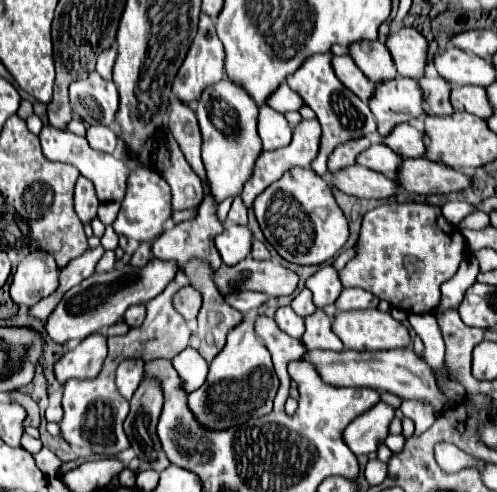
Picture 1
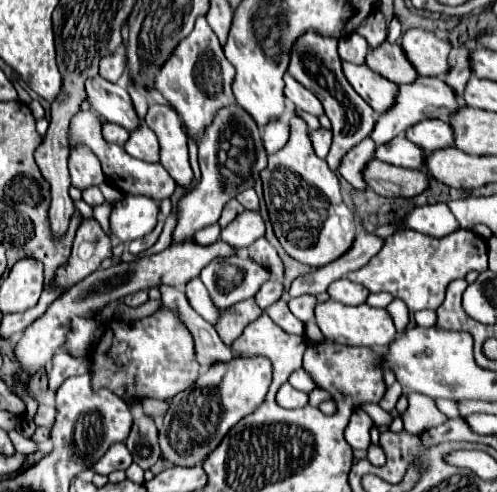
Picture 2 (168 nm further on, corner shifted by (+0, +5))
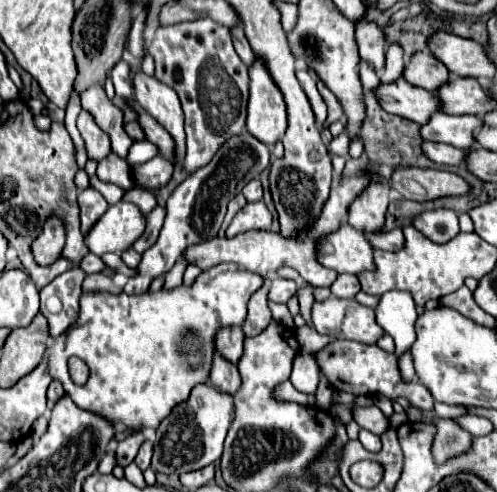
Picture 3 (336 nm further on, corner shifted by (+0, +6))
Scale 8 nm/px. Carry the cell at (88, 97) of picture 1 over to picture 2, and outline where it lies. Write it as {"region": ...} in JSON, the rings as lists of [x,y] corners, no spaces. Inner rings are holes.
{"region":[[[93,77],[89,83],[85,83],[87,99],[91,107],[111,123],[119,123],[127,131],[139,129],[139,115],[133,107],[133,101],[127,93],[127,89],[113,85],[105,81],[103,77]]]}

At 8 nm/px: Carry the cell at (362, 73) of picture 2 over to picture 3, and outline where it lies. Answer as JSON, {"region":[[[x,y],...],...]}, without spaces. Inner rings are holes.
{"region":[[[397,78],[389,84],[379,84],[373,92],[385,112],[417,124],[425,124],[429,116],[437,112],[437,96],[423,88],[411,86],[403,78]]]}

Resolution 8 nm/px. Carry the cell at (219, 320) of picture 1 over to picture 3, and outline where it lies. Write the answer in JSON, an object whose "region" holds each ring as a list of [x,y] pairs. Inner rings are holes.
{"region":[[[265,282],[249,300],[249,312],[241,326],[245,337],[259,334],[271,322],[271,310],[267,306],[267,292],[269,292],[269,284]]]}

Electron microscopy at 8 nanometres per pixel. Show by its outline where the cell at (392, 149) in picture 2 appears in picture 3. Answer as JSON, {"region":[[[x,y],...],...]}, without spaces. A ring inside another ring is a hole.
{"region":[[[421,142],[421,152],[435,164],[461,164],[467,154],[467,150],[457,150],[439,142]]]}

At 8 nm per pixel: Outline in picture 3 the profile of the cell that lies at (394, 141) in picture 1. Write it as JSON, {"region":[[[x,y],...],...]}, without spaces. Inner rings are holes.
{"region":[[[443,112],[431,114],[429,122],[421,126],[421,138],[431,142],[443,142],[467,150],[473,144],[475,130],[481,128],[481,118],[477,116],[449,116]]]}

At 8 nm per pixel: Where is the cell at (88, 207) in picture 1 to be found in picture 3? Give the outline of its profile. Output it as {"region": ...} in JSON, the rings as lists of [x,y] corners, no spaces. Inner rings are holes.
{"region":[[[81,110],[79,118],[77,118],[77,128],[79,128],[81,138],[85,142],[87,158],[101,162],[111,152],[111,144],[109,144],[107,134],[97,128],[97,124],[91,118],[91,114],[87,114],[85,110]]]}

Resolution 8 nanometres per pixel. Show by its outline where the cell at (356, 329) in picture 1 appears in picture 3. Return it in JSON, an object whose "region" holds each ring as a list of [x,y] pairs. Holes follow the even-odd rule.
{"region":[[[331,296],[323,302],[315,302],[311,316],[317,332],[329,338],[375,344],[385,334],[375,320],[375,310],[361,306],[357,300],[339,300]]]}

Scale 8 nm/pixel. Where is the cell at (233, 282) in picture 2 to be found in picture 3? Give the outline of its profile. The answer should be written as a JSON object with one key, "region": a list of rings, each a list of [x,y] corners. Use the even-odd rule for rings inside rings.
{"region":[[[219,264],[219,266],[213,266],[213,270],[205,270],[197,276],[195,284],[193,286],[177,286],[169,292],[165,290],[159,290],[159,292],[145,292],[141,296],[127,296],[125,292],[115,296],[115,294],[83,294],[81,296],[81,312],[79,312],[79,318],[77,322],[67,330],[65,334],[65,358],[69,356],[77,356],[81,358],[87,366],[89,366],[89,380],[79,386],[73,382],[71,374],[69,374],[69,366],[55,366],[55,344],[49,348],[51,354],[49,354],[49,374],[55,378],[55,380],[61,380],[63,382],[63,388],[65,392],[73,398],[73,402],[77,402],[79,408],[83,410],[91,410],[95,414],[101,414],[103,418],[107,418],[109,422],[113,424],[123,424],[123,426],[131,426],[135,430],[143,430],[143,428],[157,428],[159,422],[173,410],[175,404],[187,400],[191,388],[197,384],[197,382],[205,382],[207,376],[209,376],[209,370],[211,370],[211,358],[213,358],[213,336],[217,332],[217,328],[221,326],[241,326],[245,316],[247,316],[247,302],[251,298],[253,292],[257,292],[259,288],[263,286],[263,278],[259,274],[253,274],[249,270],[241,270],[241,266],[233,266],[233,264]]]}

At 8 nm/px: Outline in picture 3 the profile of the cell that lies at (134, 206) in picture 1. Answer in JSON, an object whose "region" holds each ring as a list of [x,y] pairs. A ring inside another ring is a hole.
{"region":[[[117,202],[101,216],[97,226],[89,230],[85,242],[97,256],[105,252],[125,252],[145,232],[145,214],[131,202]]]}

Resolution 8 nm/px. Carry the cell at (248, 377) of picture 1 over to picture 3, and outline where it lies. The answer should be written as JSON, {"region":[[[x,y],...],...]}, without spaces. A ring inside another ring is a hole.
{"region":[[[209,380],[197,384],[189,398],[181,402],[181,406],[175,406],[159,424],[151,468],[163,474],[183,474],[217,462],[223,452],[227,430],[233,422],[233,412],[235,408],[231,394],[221,394],[221,390],[209,386]]]}

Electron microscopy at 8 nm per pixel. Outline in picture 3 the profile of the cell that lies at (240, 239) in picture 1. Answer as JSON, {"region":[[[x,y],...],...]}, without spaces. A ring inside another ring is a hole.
{"region":[[[259,200],[259,202],[247,204],[243,210],[235,214],[233,222],[227,228],[227,238],[233,238],[249,230],[269,230],[269,228],[271,228],[271,214],[267,206]]]}

